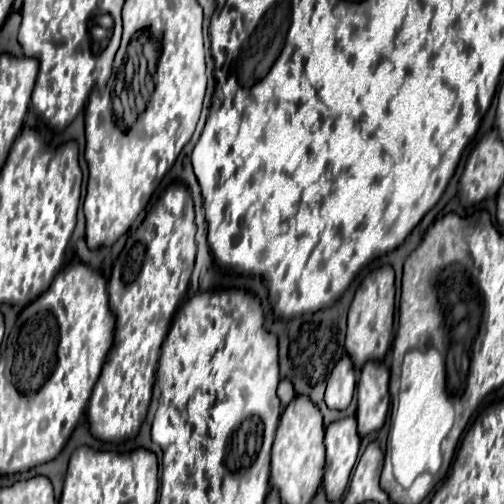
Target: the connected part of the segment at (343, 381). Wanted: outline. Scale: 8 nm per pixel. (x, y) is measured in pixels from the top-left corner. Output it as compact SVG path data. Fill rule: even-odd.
M342 357L332 373L328 375L328 387L326 387L326 405L336 411L344 411L352 397L356 387L356 371L348 357Z

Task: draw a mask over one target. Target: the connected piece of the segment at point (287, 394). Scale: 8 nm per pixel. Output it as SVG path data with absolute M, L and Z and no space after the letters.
M282 379L280 381L280 385L278 385L278 397L280 397L280 401L282 401L282 405L286 407L292 399L294 399L294 387L292 387L292 383L288 381L288 379Z

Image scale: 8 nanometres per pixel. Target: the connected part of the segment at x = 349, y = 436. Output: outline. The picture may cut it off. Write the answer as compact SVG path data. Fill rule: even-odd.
M346 417L326 427L326 473L324 491L328 501L340 501L348 483L352 467L358 459L360 437L356 431L356 419Z

